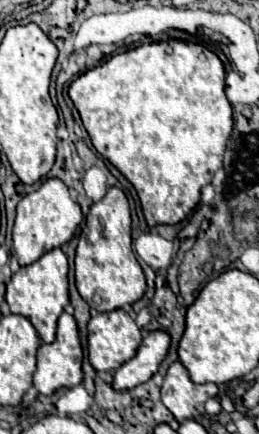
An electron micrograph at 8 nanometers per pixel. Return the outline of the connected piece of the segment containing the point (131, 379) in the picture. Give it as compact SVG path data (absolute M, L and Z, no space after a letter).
M160 329L146 333L146 337L142 339L142 345L138 347L136 357L126 361L114 373L112 387L118 391L126 391L136 385L146 383L158 371L160 363L168 355L168 347L170 347L168 333L164 333Z

